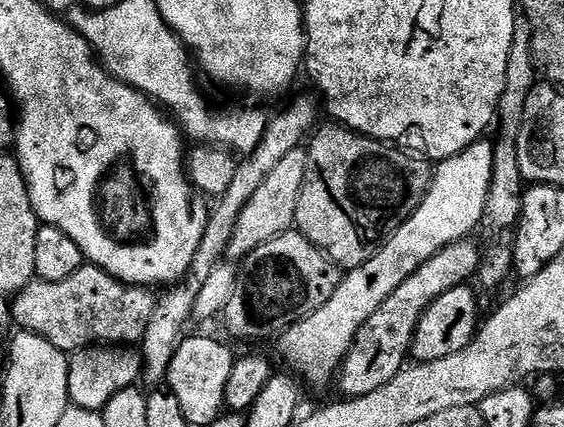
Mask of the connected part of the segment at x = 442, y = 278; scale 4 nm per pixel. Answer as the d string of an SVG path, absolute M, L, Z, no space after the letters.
M474 240L453 242L420 264L420 268L416 268L416 272L412 272L412 276L408 276L408 280L404 280L404 284L400 284L400 288L396 288L396 292L392 292L392 296L388 296L388 300L384 300L376 312L372 312L372 316L368 316L360 332L356 332L354 343L343 358L336 375L336 386L343 390L346 398L368 396L368 392L384 388L384 384L388 384L388 380L392 380L392 376L396 376L407 365L414 345L414 333L423 312L441 294L469 283L477 275L480 246L472 241Z

